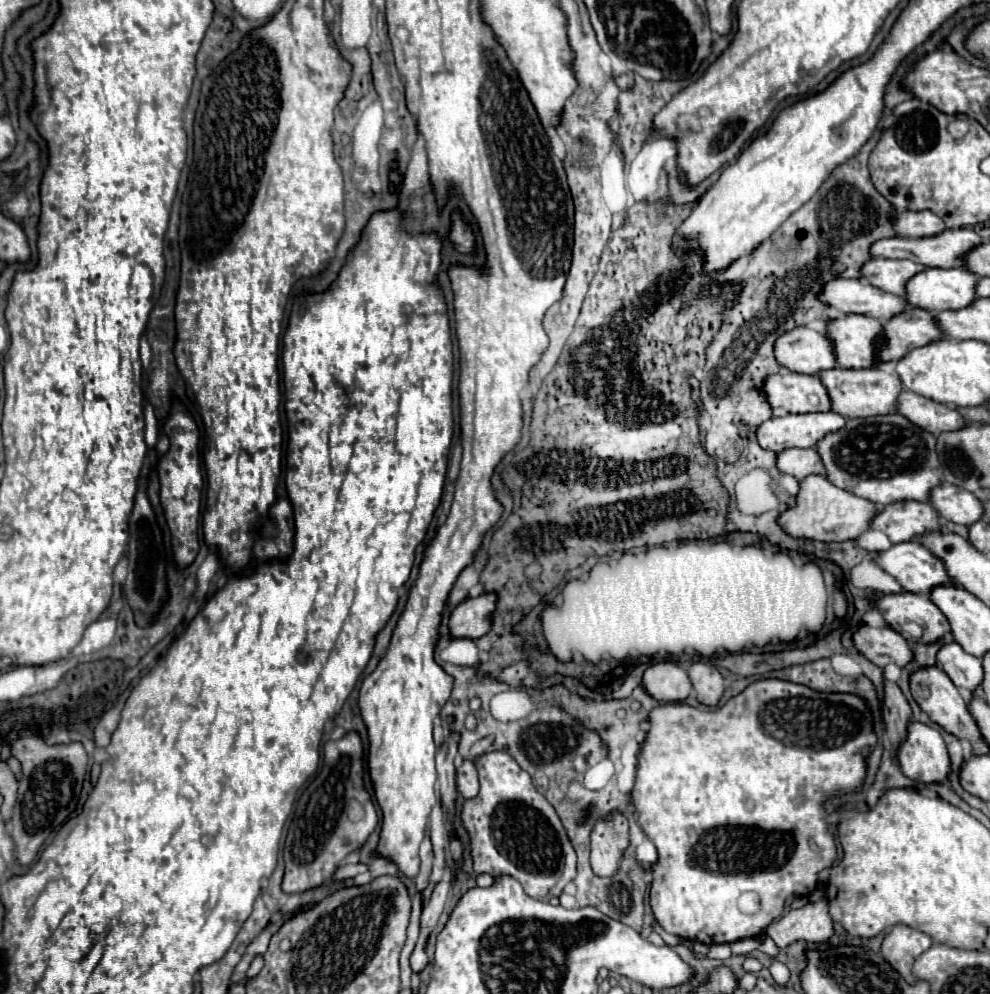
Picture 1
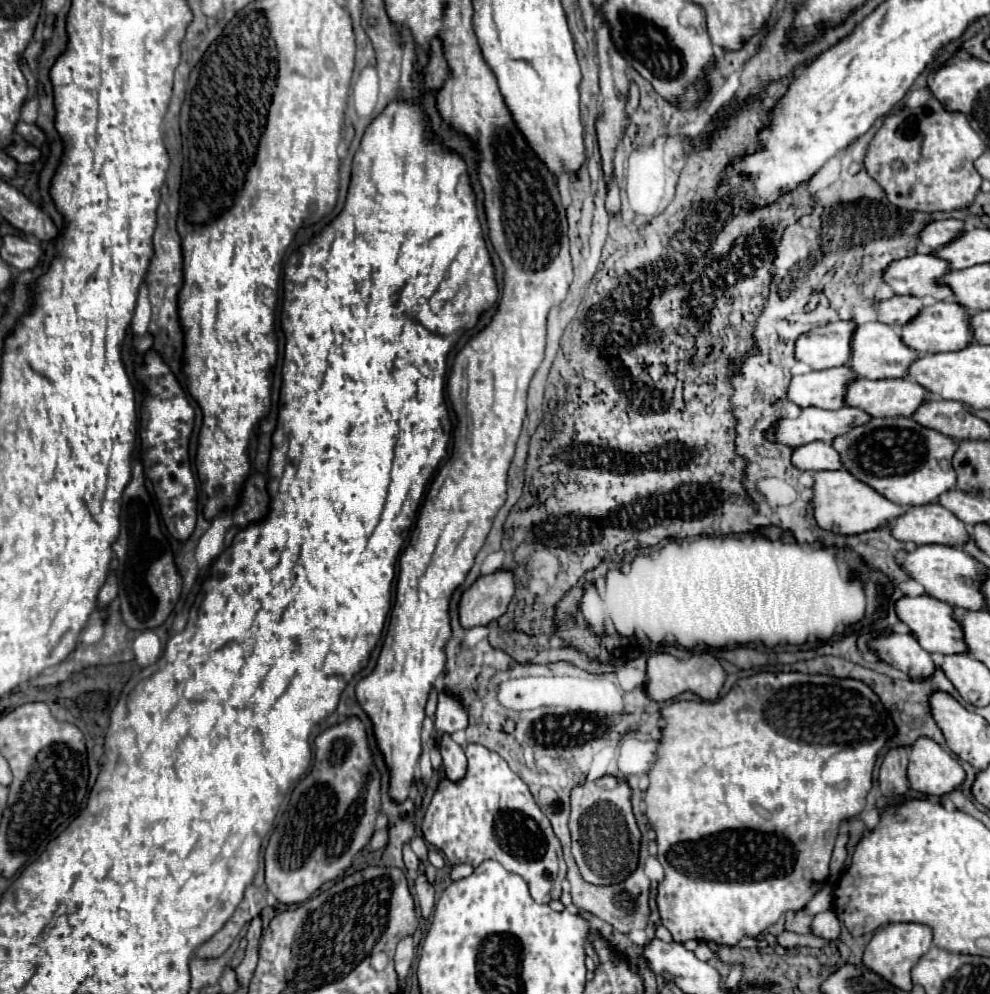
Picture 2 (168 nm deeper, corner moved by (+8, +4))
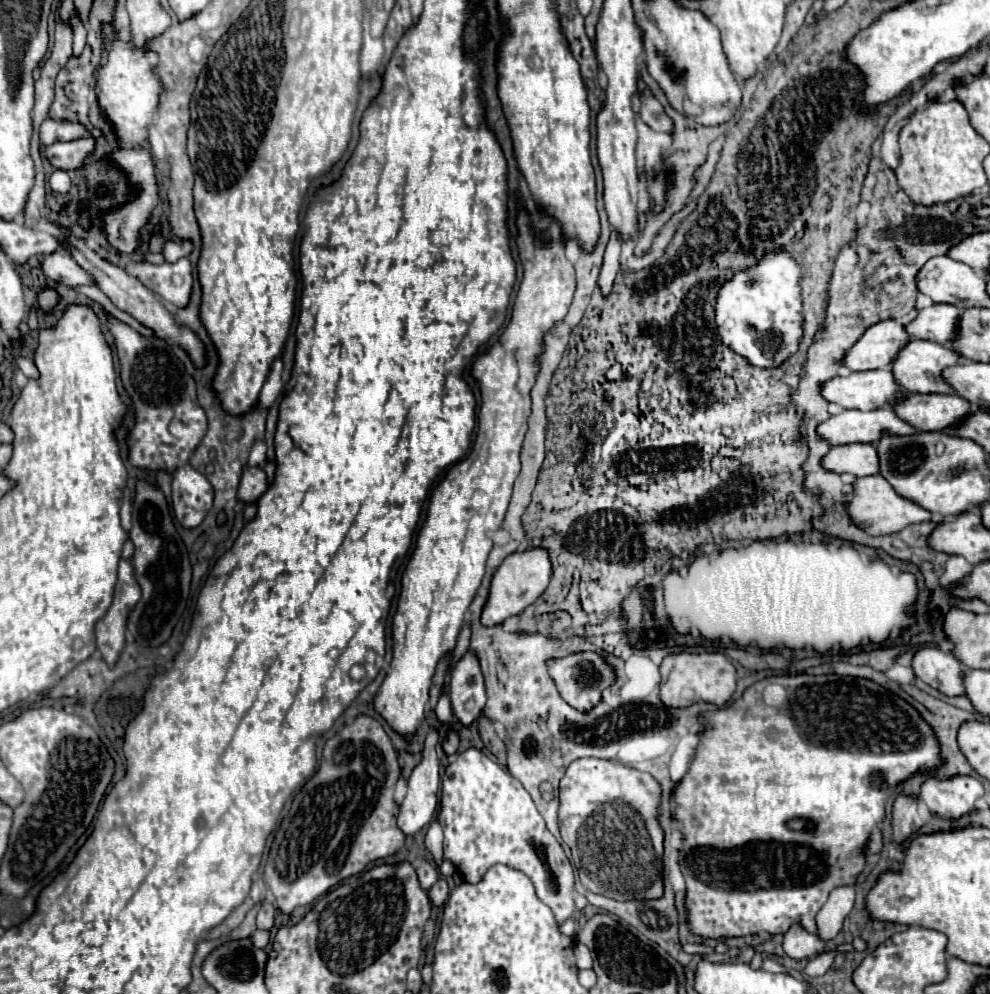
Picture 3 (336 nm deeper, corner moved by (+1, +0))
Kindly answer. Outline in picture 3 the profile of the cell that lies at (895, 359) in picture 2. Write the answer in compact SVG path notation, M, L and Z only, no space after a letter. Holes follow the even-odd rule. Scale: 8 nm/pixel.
M911 340L897 356L897 360L893 362L893 374L899 386L903 386L909 392L921 392L921 394L933 394L933 392L941 392L941 394L955 394L955 390L941 378L943 370L949 366L955 366L961 360L961 356L943 344L935 344L935 342L927 342L927 340Z

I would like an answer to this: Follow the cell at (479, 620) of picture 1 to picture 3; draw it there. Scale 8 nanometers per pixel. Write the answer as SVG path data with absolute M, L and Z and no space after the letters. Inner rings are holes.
M527 548L525 552L513 552L511 556L507 556L491 580L489 600L481 614L483 624L497 626L503 620L507 620L509 616L515 616L515 614L523 612L527 606L531 606L547 590L551 572L553 572L551 560L549 560L549 552L545 548Z

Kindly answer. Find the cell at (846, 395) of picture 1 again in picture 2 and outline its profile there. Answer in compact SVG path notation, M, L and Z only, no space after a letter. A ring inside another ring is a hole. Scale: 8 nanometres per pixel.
M856 378L848 384L846 404L860 408L870 416L912 416L912 412L924 402L926 390L912 382L904 380L864 380Z

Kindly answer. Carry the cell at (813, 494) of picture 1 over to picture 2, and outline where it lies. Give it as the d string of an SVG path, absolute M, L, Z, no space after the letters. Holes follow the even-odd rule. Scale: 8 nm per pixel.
M834 470L834 472L816 472L814 484L812 484L812 508L814 518L820 528L836 532L836 534L860 534L878 528L884 522L890 522L904 514L904 508L886 500L880 496L874 488L868 484L856 480L846 470Z

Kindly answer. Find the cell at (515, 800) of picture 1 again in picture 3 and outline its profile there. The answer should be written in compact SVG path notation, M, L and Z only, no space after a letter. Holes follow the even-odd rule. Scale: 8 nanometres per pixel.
M469 748L453 758L453 762L447 766L443 774L443 792L441 792L441 814L439 820L445 830L445 842L443 842L443 858L451 860L461 874L461 878L469 884L477 884L485 872L493 864L505 864L513 870L523 872L535 886L537 898L551 908L555 914L557 924L563 924L565 920L573 918L575 912L575 876L571 862L567 860L561 844L553 838L553 834L547 830L545 820L535 808L535 802L531 800L529 792L523 788L519 780L515 780L509 770L505 770L497 760L485 756L483 752Z

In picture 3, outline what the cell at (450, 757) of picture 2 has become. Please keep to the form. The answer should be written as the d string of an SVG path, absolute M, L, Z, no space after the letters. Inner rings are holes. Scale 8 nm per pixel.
M449 728L445 732L445 738L443 738L443 750L447 756L453 756L457 752L457 748L459 748L459 734Z

